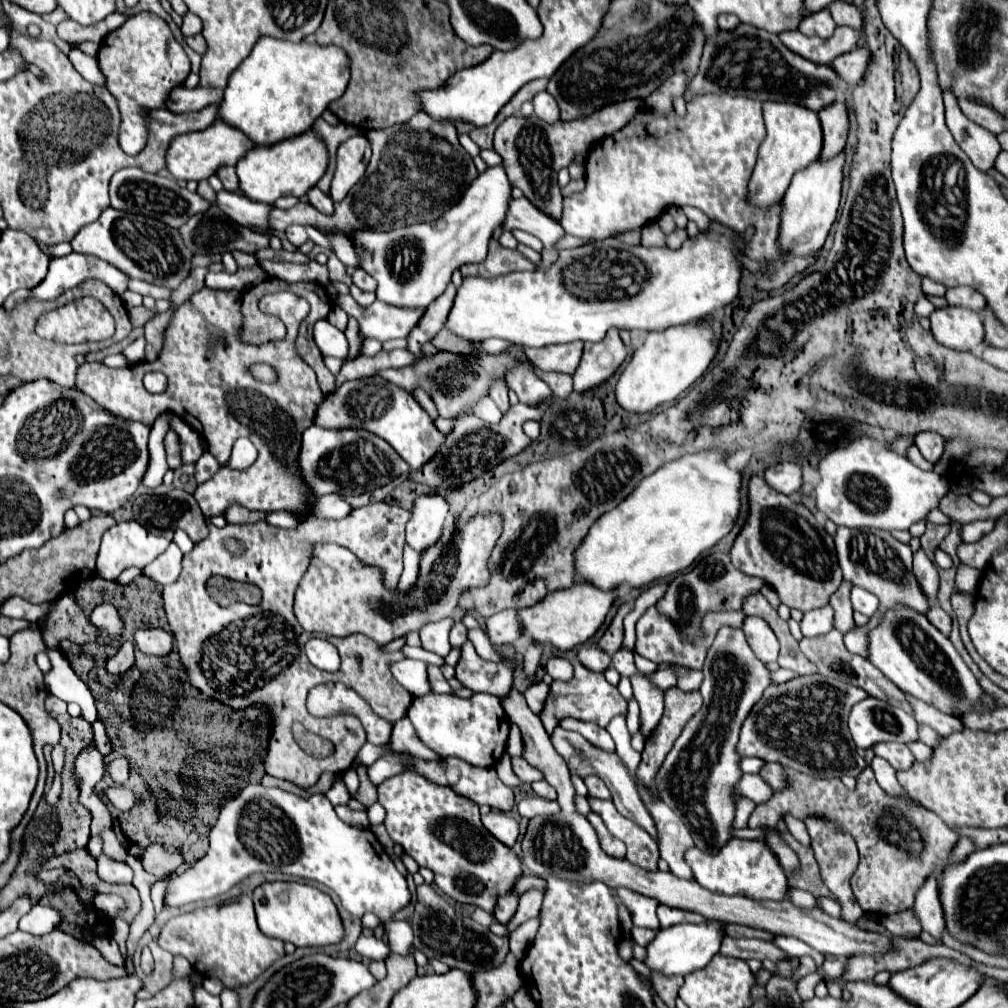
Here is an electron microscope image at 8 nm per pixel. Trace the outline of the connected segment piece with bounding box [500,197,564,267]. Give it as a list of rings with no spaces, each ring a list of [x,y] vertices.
[[[524,197],[510,199],[506,219],[500,227],[504,231],[522,229],[538,237],[544,243],[544,265],[542,267],[548,267],[548,263],[552,263],[550,255],[558,255],[558,251],[554,249],[554,243],[564,235],[564,229],[560,227],[558,221],[548,219],[548,215],[544,215],[542,211],[536,211],[536,207],[532,207],[532,203],[528,203],[528,199]]]

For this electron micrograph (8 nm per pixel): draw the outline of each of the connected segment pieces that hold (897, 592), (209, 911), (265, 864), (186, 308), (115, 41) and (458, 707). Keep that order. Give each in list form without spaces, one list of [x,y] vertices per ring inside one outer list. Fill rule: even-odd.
[[[838,527],[834,541],[836,541],[836,551],[838,551],[838,561],[840,561],[840,567],[844,571],[844,579],[874,593],[880,601],[878,611],[870,617],[870,621],[864,627],[858,627],[858,629],[848,631],[844,635],[846,649],[854,655],[862,655],[864,659],[868,659],[868,633],[882,621],[886,611],[892,611],[896,605],[900,605],[900,607],[908,607],[908,609],[924,615],[928,611],[930,603],[928,603],[928,597],[924,595],[924,591],[920,589],[914,573],[912,573],[910,547],[900,543],[898,539],[894,539],[888,531]]]
[[[242,895],[238,901],[226,903],[226,905],[212,905],[204,909],[196,909],[192,913],[184,913],[178,917],[172,917],[160,931],[158,945],[172,955],[182,955],[190,961],[194,971],[198,971],[202,977],[216,977],[220,979],[228,989],[234,989],[238,985],[254,981],[266,967],[270,967],[276,959],[284,957],[284,943],[278,939],[270,939],[262,935],[262,931],[256,927],[256,917],[254,917],[254,905],[252,899]]]
[[[248,785],[236,799],[222,807],[210,833],[208,855],[170,881],[164,893],[164,907],[214,899],[252,873],[264,871],[280,871],[318,881],[330,887],[340,897],[344,909],[356,917],[374,913],[390,921],[412,899],[406,879],[392,859],[384,855],[374,833],[340,821],[324,795],[300,799],[276,787]]]
[[[204,289],[174,309],[164,329],[164,345],[156,361],[140,361],[124,369],[84,363],[78,367],[76,385],[112,415],[152,425],[160,413],[168,411],[186,419],[190,427],[196,427],[208,443],[208,453],[220,463],[216,475],[194,491],[194,499],[206,517],[222,515],[228,503],[240,503],[250,511],[288,511],[300,521],[306,521],[314,493],[300,475],[298,453],[302,433],[314,423],[316,409],[324,401],[316,373],[296,355],[295,349],[298,327],[308,315],[308,301],[282,291],[264,295],[259,308],[284,323],[288,331],[284,341],[260,347],[244,345],[238,339],[242,325],[240,293]],[[256,363],[268,363],[278,375],[276,381],[262,383],[248,377],[248,369]],[[148,371],[162,371],[168,377],[168,389],[162,395],[150,395],[144,389],[142,377]],[[192,417],[198,423],[192,423]],[[238,437],[248,437],[258,449],[258,459],[244,471],[226,467]]]
[[[138,13],[130,19],[126,19],[126,23],[108,33],[100,45],[98,51],[98,67],[106,79],[106,89],[114,95],[114,99],[118,101],[118,109],[120,109],[120,131],[118,131],[118,145],[124,153],[128,155],[138,155],[148,141],[148,115],[154,109],[166,109],[166,99],[170,95],[170,91],[174,87],[184,85],[188,73],[190,73],[190,61],[182,49],[182,45],[174,39],[172,31],[168,29],[168,25],[154,13]]]
[[[428,693],[412,701],[408,717],[418,737],[440,757],[458,757],[474,767],[494,767],[506,749],[508,717],[494,695],[474,693],[470,699],[462,699],[456,695]]]

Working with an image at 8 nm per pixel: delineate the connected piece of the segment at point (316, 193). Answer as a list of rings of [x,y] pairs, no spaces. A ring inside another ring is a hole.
[[[312,187],[312,189],[308,191],[308,197],[310,197],[312,207],[316,207],[320,213],[326,213],[326,215],[334,213],[334,203],[332,203],[332,199],[326,197],[318,187]]]

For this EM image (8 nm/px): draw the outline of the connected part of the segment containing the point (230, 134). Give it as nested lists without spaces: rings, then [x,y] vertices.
[[[216,119],[216,123],[210,125],[204,131],[178,135],[170,143],[170,149],[168,149],[168,155],[166,155],[166,163],[168,163],[168,171],[176,179],[200,181],[200,179],[208,179],[210,175],[216,175],[216,171],[220,167],[226,167],[226,165],[234,167],[250,149],[254,149],[254,143],[240,129],[224,123],[222,119]]]

